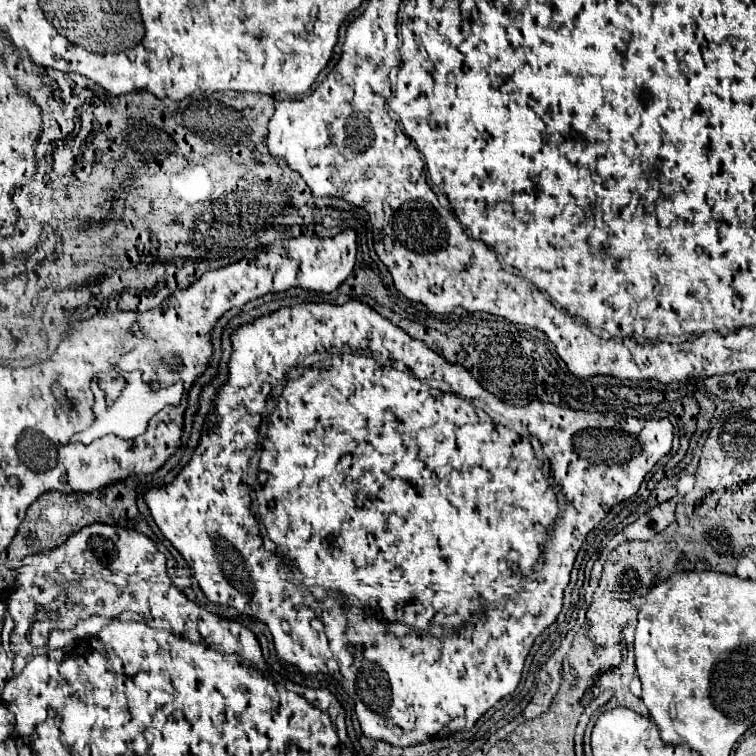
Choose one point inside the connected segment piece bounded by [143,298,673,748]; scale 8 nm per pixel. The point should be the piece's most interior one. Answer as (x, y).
(375, 486)

